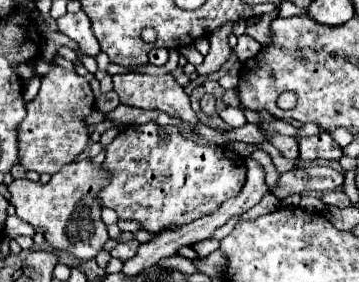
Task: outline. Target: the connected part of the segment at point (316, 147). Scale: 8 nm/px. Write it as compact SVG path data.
M328 133L304 137L298 143L300 143L300 159L318 159L318 157L320 159L340 159L342 157L340 145Z

